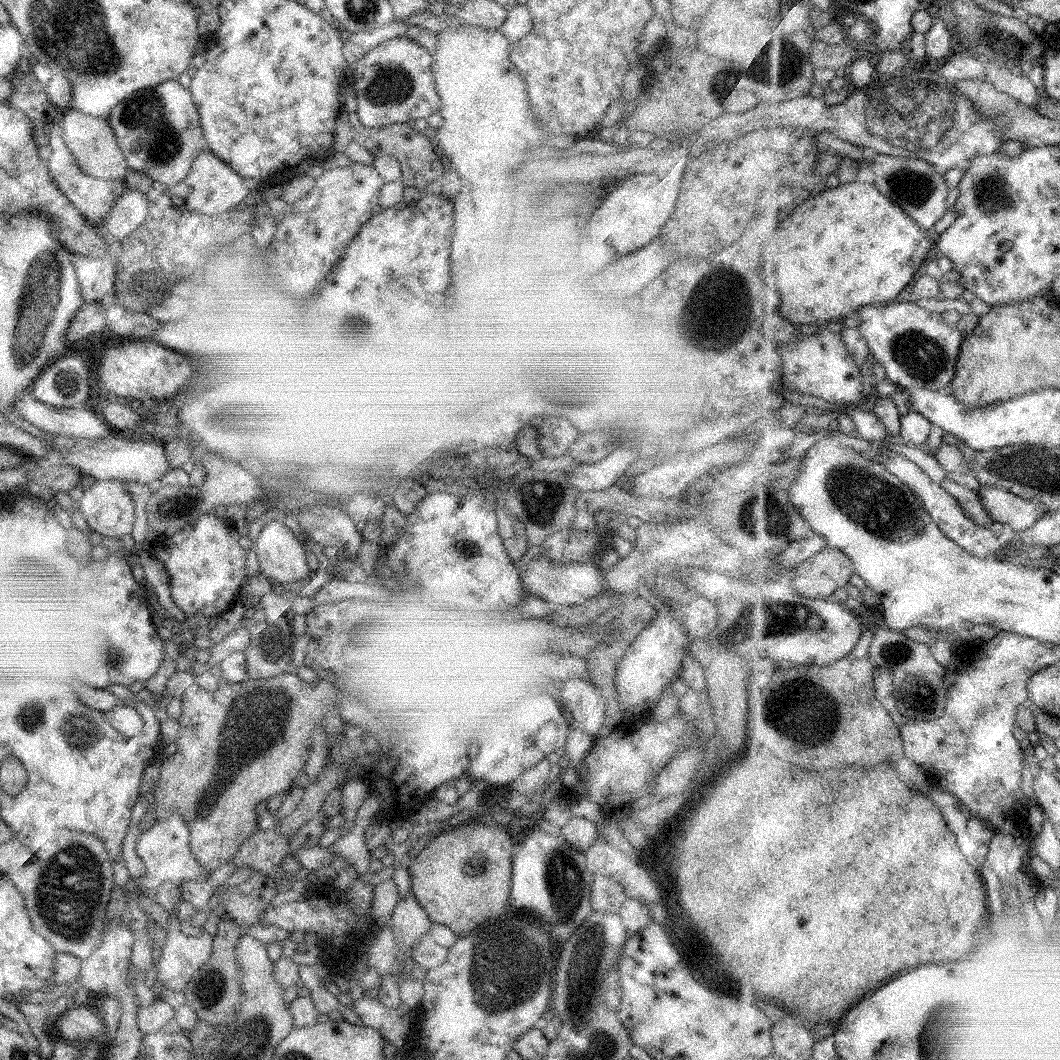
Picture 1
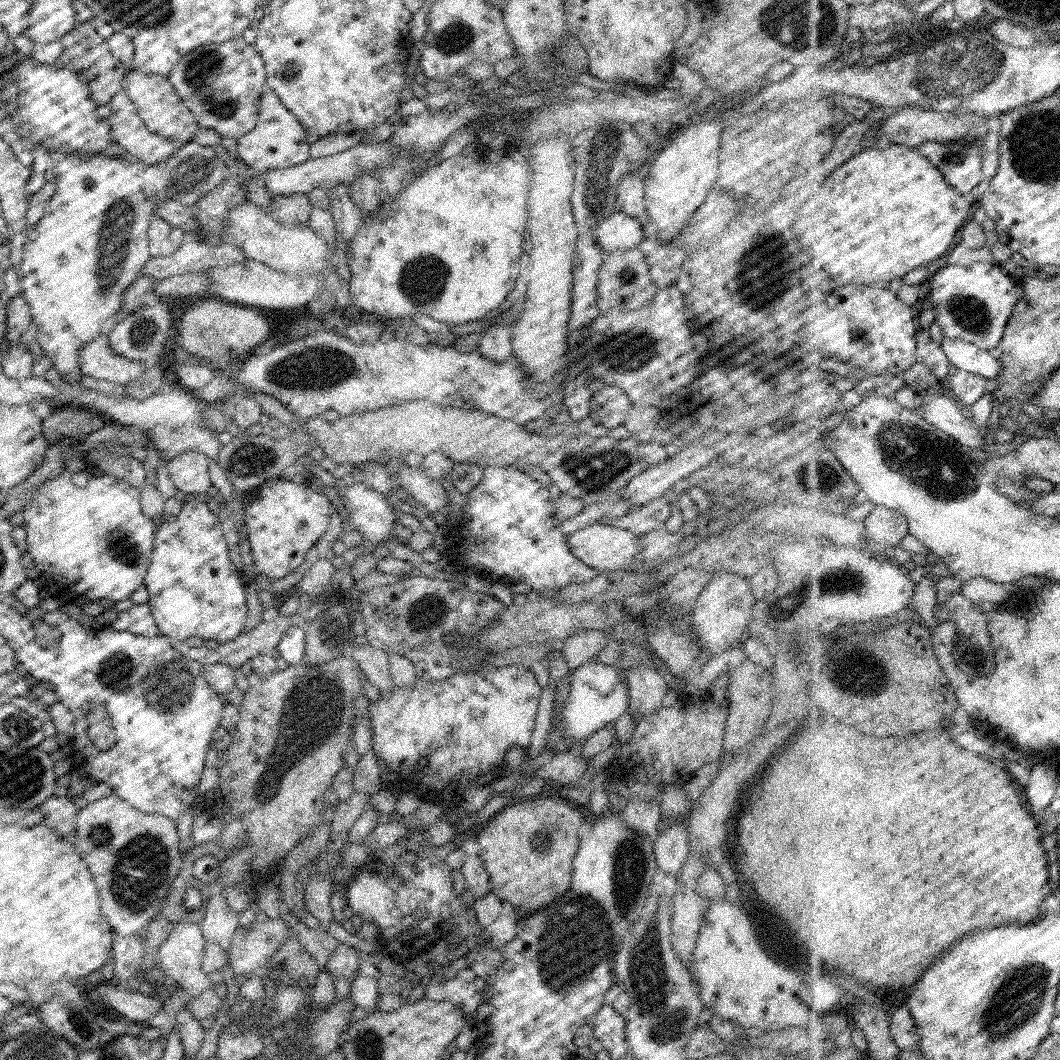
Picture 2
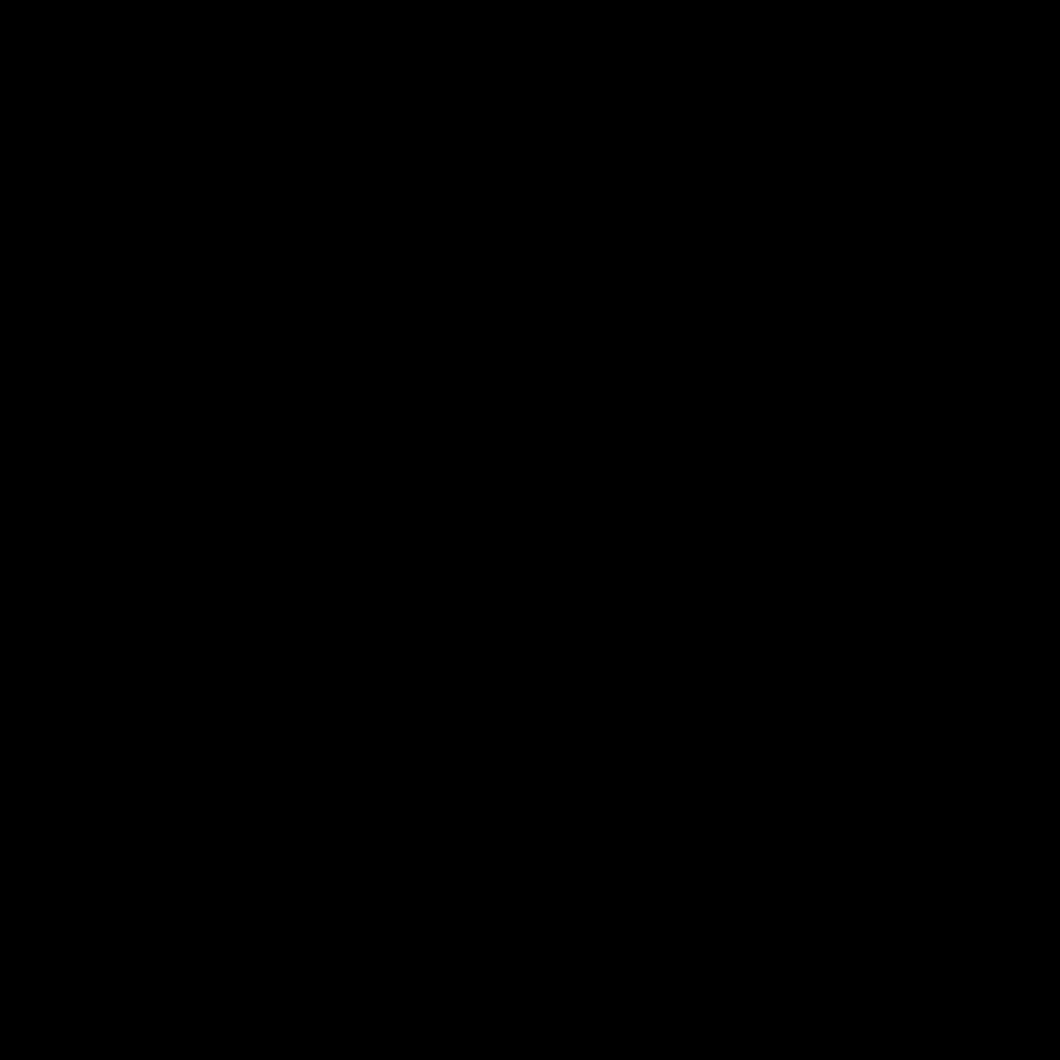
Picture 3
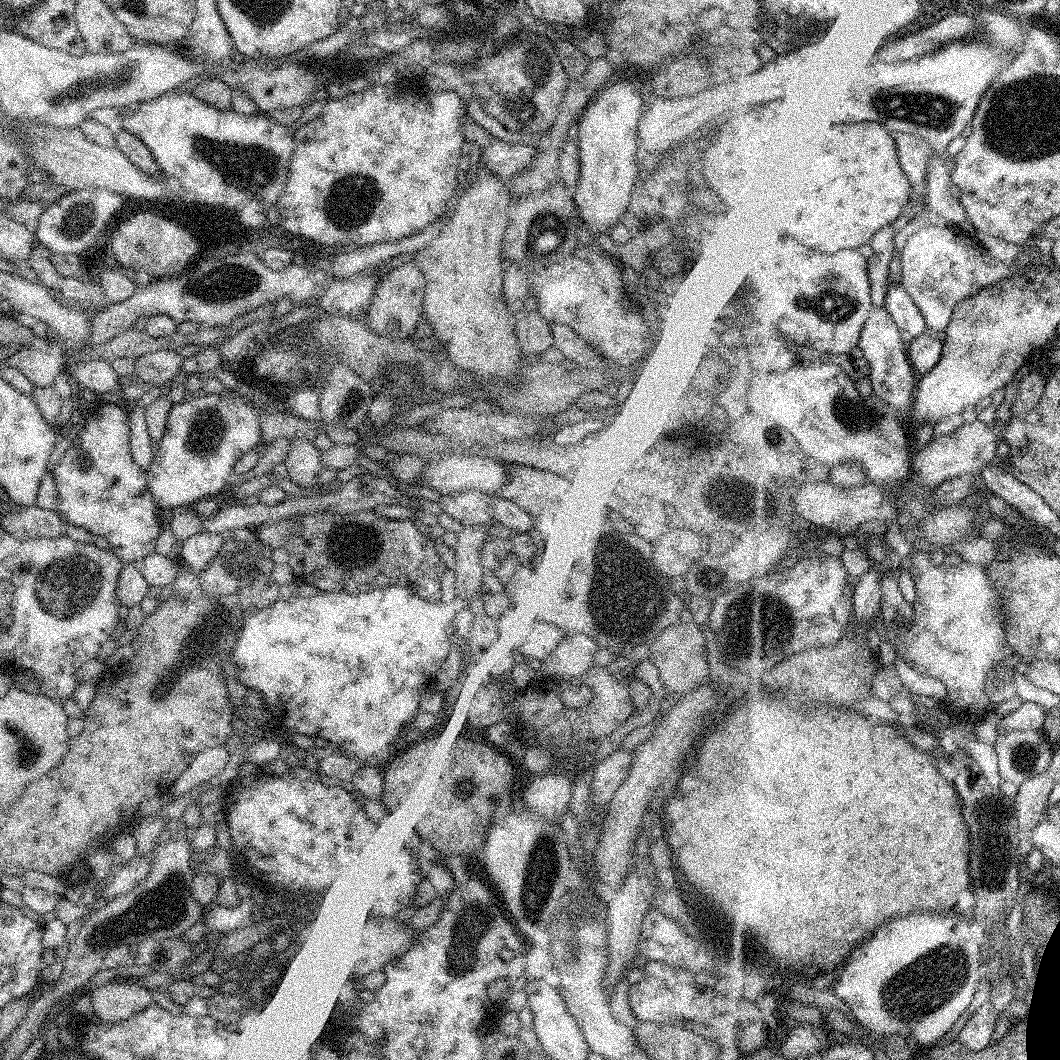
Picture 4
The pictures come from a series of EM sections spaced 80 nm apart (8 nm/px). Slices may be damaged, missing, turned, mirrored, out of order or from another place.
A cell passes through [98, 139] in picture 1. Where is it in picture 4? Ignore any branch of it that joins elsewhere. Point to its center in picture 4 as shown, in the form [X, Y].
[101, 31]

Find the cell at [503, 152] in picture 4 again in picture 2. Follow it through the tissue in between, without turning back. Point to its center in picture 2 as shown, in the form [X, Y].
[617, 232]

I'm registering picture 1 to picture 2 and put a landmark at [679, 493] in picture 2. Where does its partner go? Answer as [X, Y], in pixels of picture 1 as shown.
[626, 525]

